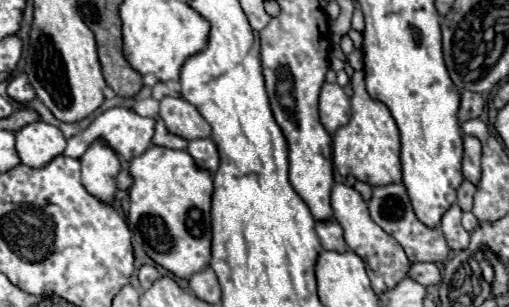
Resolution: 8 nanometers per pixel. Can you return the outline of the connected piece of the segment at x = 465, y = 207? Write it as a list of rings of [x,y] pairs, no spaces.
[[[464,181],[458,189],[458,205],[462,211],[470,211],[472,209],[472,197],[474,197],[476,187],[470,181]]]

